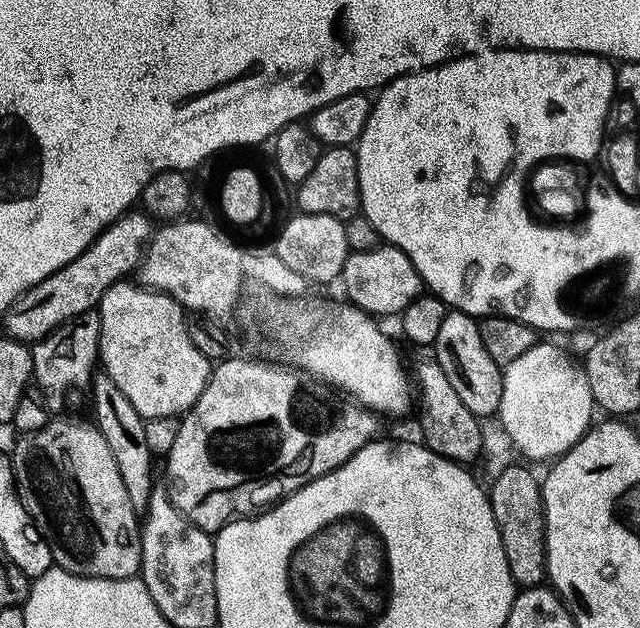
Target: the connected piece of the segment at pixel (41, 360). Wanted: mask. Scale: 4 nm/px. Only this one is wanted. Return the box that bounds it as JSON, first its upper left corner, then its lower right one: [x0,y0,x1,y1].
[31,311,100,415]

